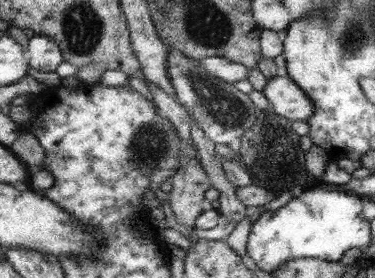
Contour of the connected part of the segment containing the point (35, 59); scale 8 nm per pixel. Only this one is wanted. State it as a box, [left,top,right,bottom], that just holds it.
[27,34,64,73]

